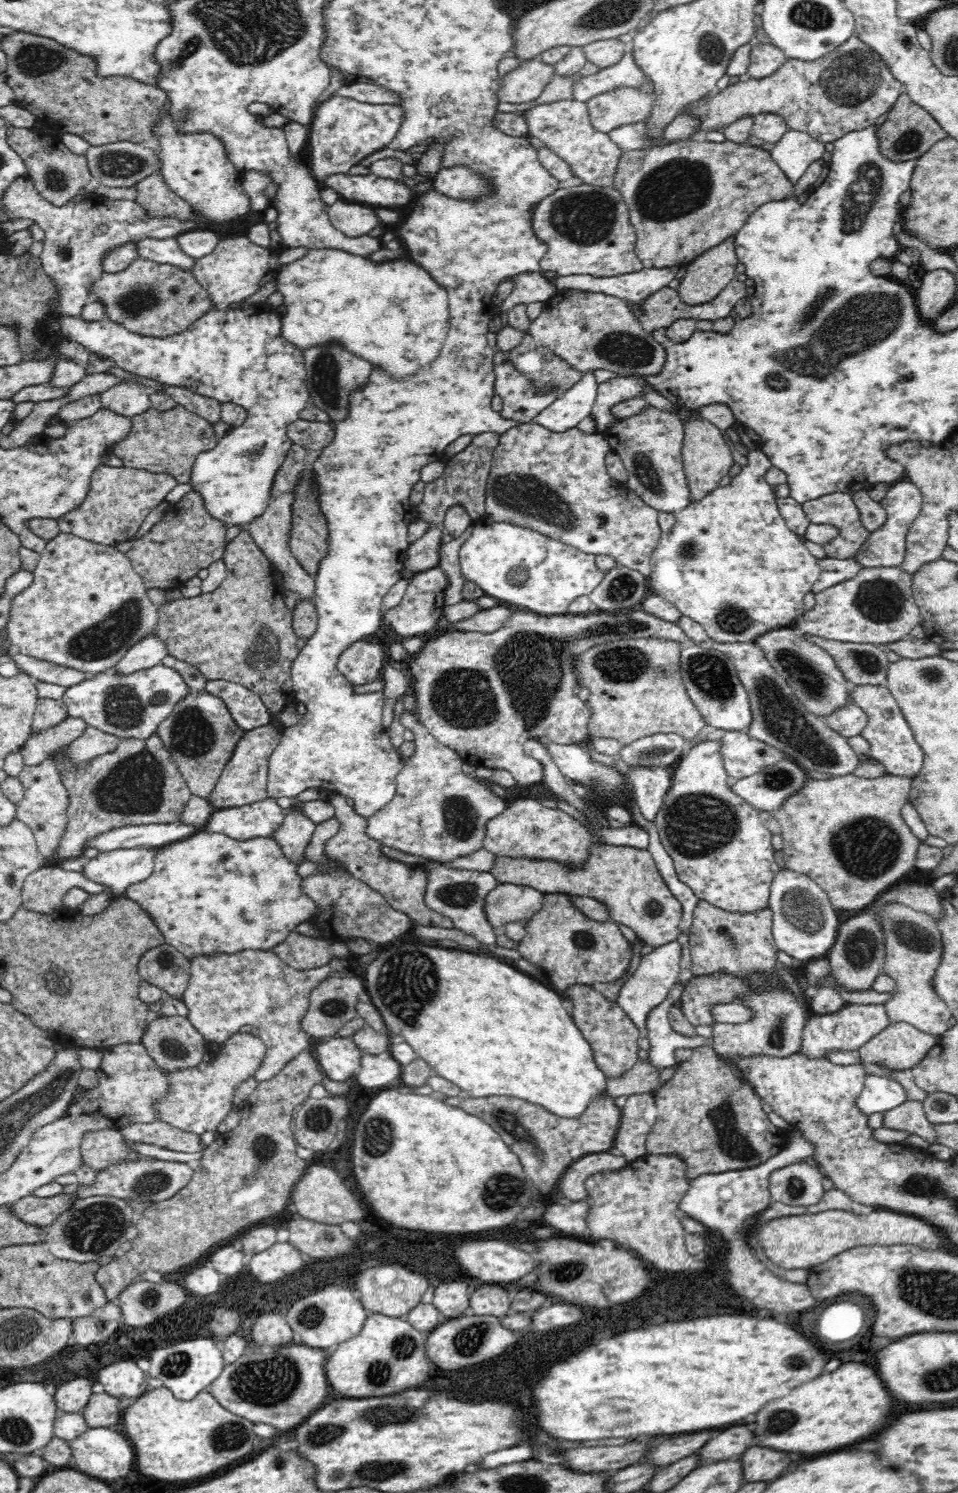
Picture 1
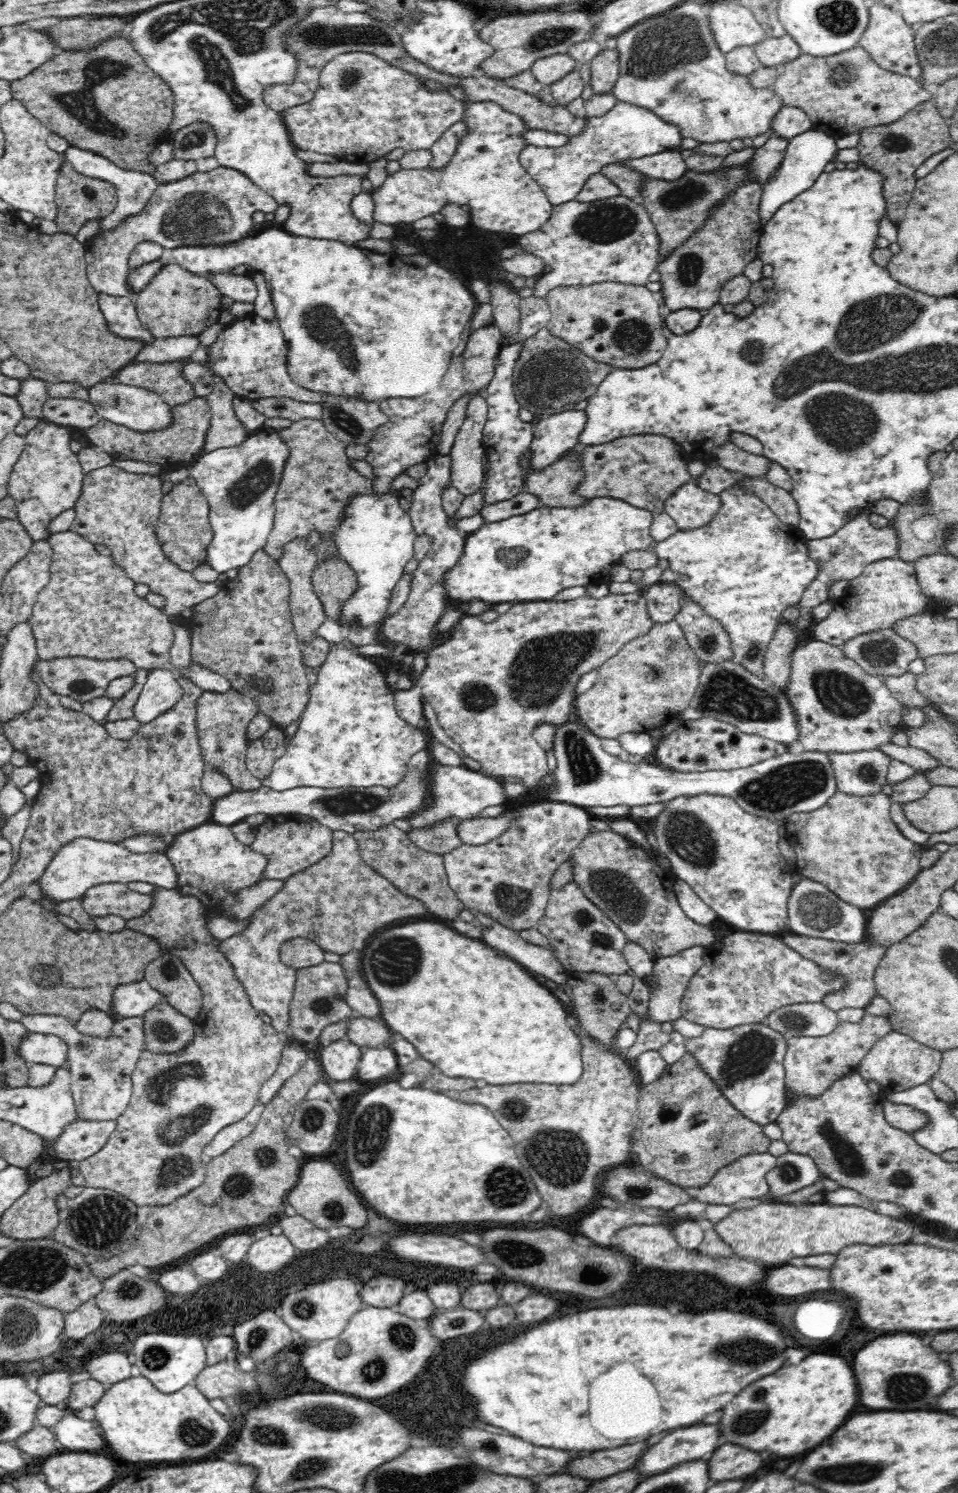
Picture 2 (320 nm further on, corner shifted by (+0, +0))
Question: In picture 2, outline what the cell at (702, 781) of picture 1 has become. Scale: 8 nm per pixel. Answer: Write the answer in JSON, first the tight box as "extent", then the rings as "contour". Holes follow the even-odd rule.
{"extent":[650,795,794,936],"contour":[[[718,795],[678,797],[665,803],[665,809],[650,823],[659,850],[669,860],[676,878],[689,882],[694,892],[731,929],[780,936],[789,931],[786,920],[788,897],[794,887],[794,870],[781,854],[779,826],[775,821],[746,812],[733,798]]]}

